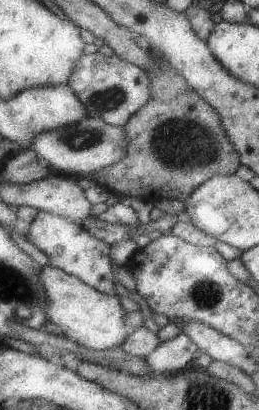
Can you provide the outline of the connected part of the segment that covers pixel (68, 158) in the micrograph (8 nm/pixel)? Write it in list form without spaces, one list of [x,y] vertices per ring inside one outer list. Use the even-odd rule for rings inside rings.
[[[90,117],[75,126],[41,133],[32,149],[39,155],[40,161],[50,165],[56,173],[76,178],[78,175],[94,174],[99,169],[125,161],[125,157],[129,155],[129,139],[124,126],[109,124],[102,118]]]

